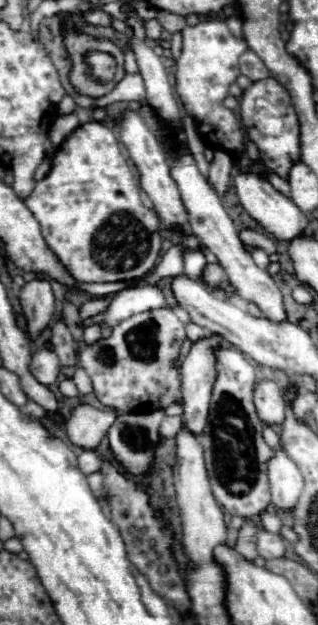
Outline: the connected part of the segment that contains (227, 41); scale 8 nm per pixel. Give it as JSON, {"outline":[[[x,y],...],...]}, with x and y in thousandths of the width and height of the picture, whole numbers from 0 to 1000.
{"outline":[[[638,26],[626,38],[613,42],[582,42],[575,45],[575,83],[563,90],[563,96],[550,99],[550,112],[557,112],[557,150],[575,163],[575,173],[588,182],[601,182],[626,202],[626,214],[638,221],[638,227],[657,234],[657,237],[708,237],[708,240],[726,240],[726,243],[758,243],[764,240],[764,205],[758,205],[758,195],[745,192],[745,186],[714,176],[701,170],[701,160],[714,157],[720,150],[720,138],[739,131],[739,125],[752,122],[752,90],[777,80],[777,67],[770,61],[739,61],[726,54],[726,48],[714,45],[708,32],[689,29],[689,26]]]}

